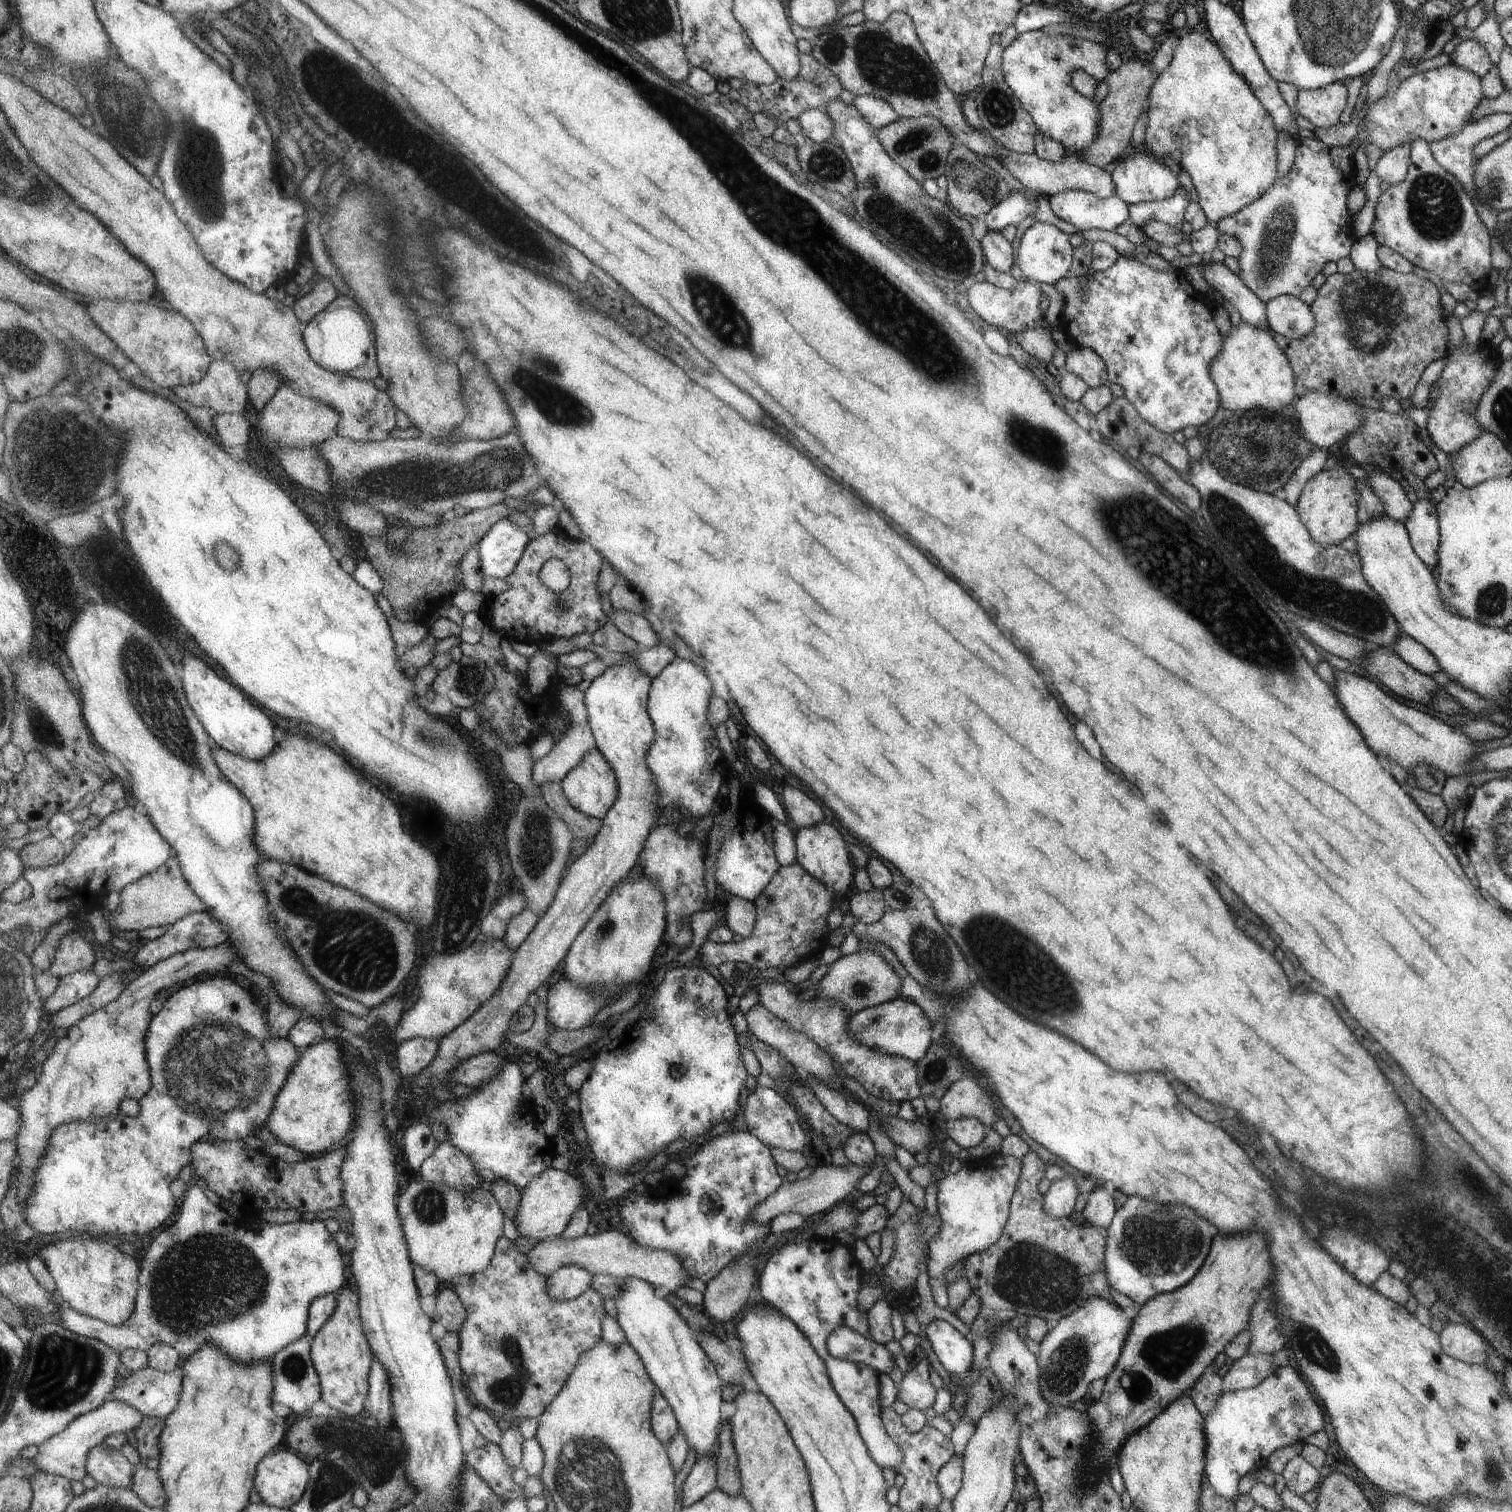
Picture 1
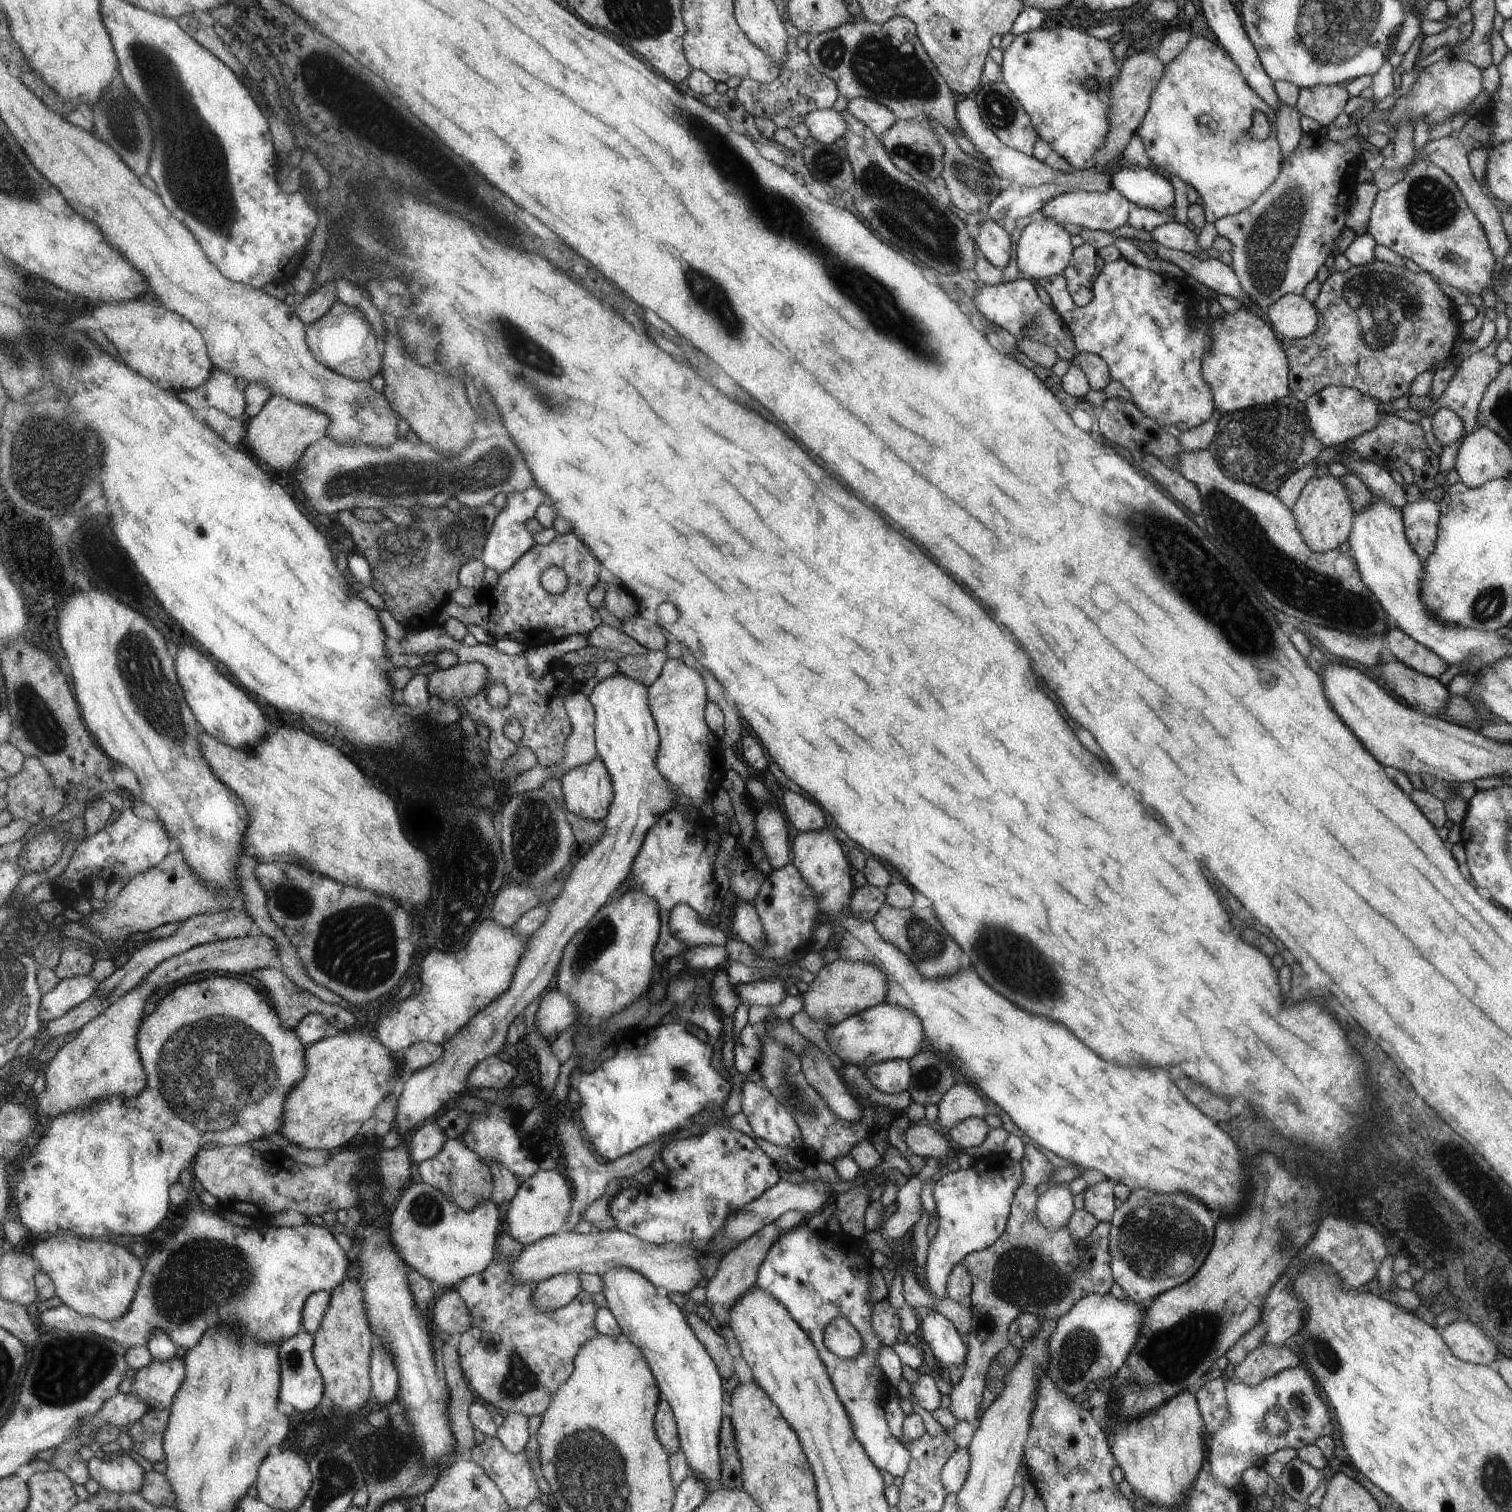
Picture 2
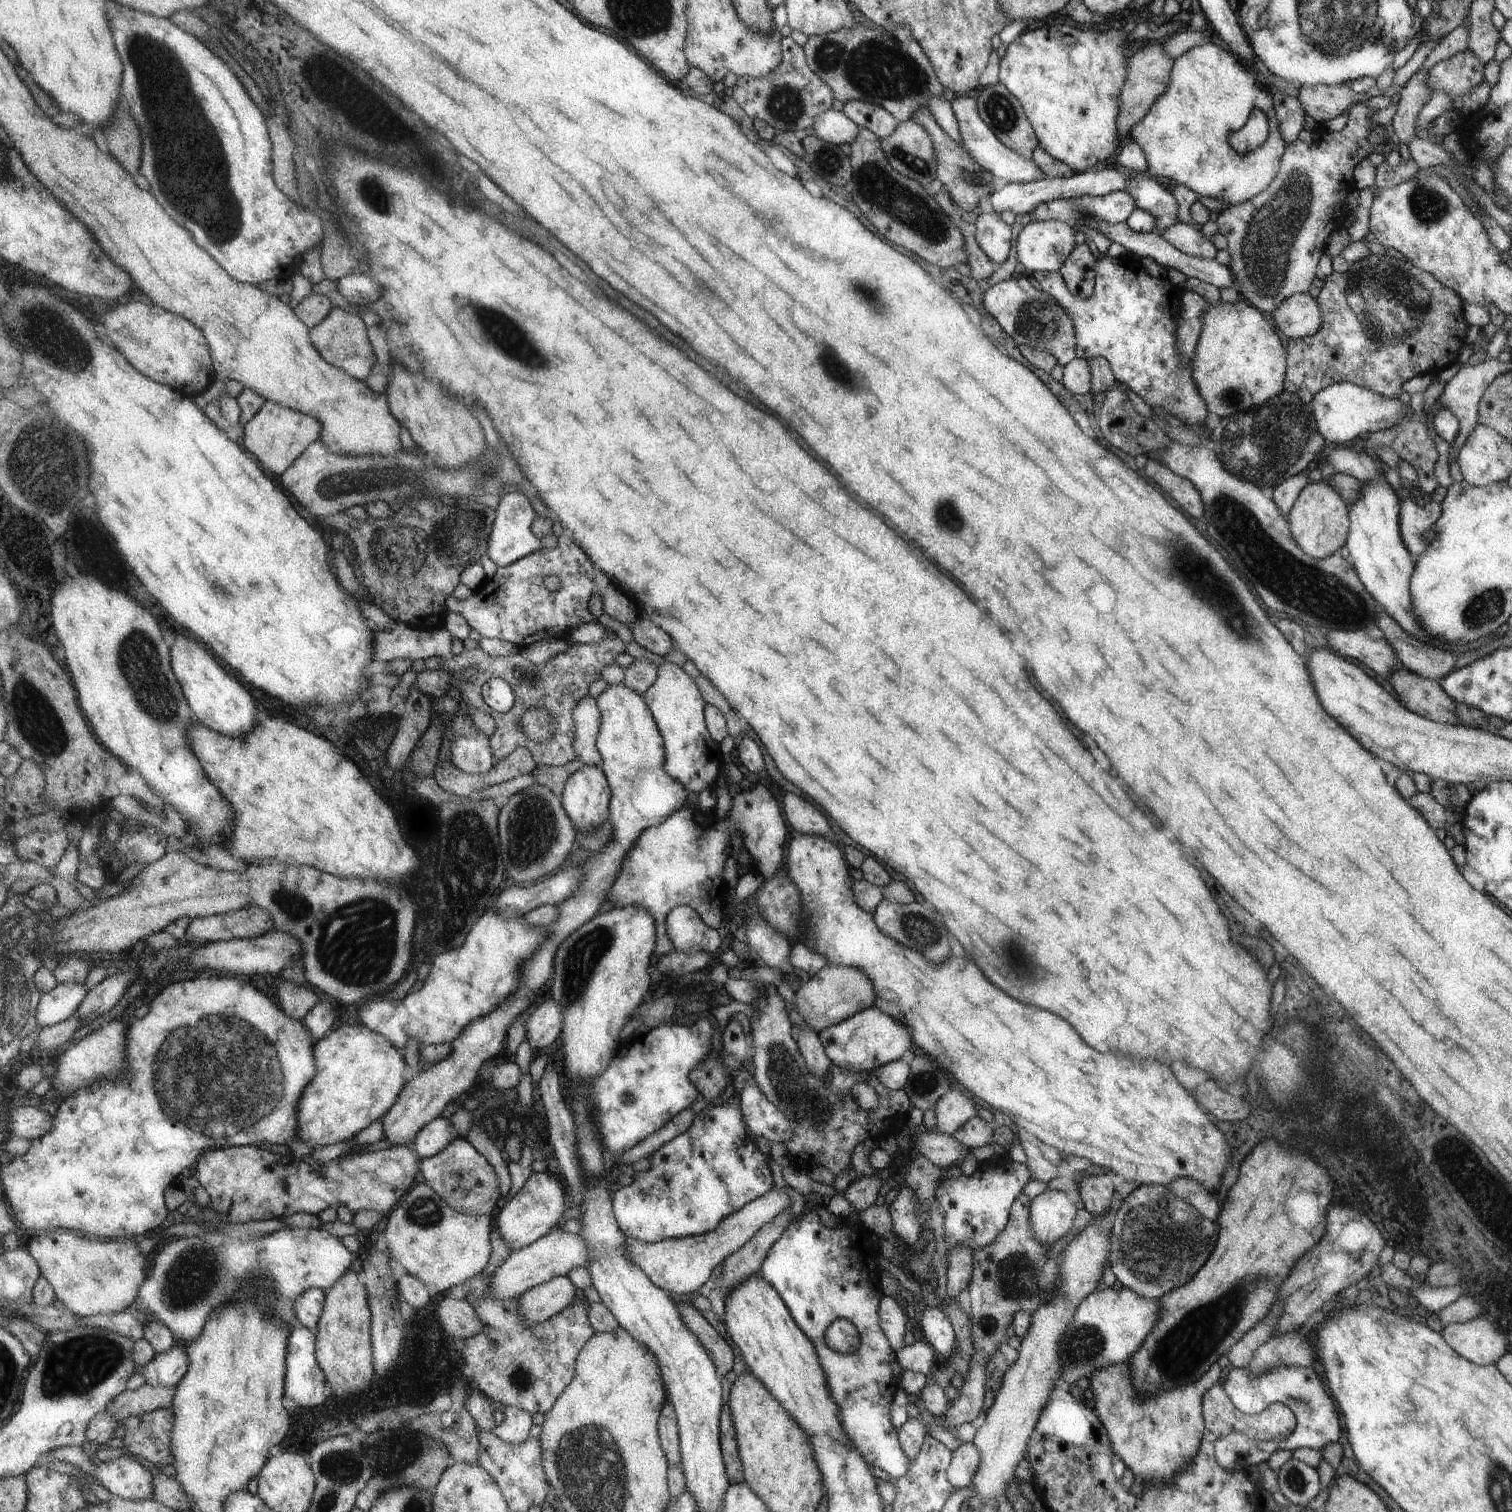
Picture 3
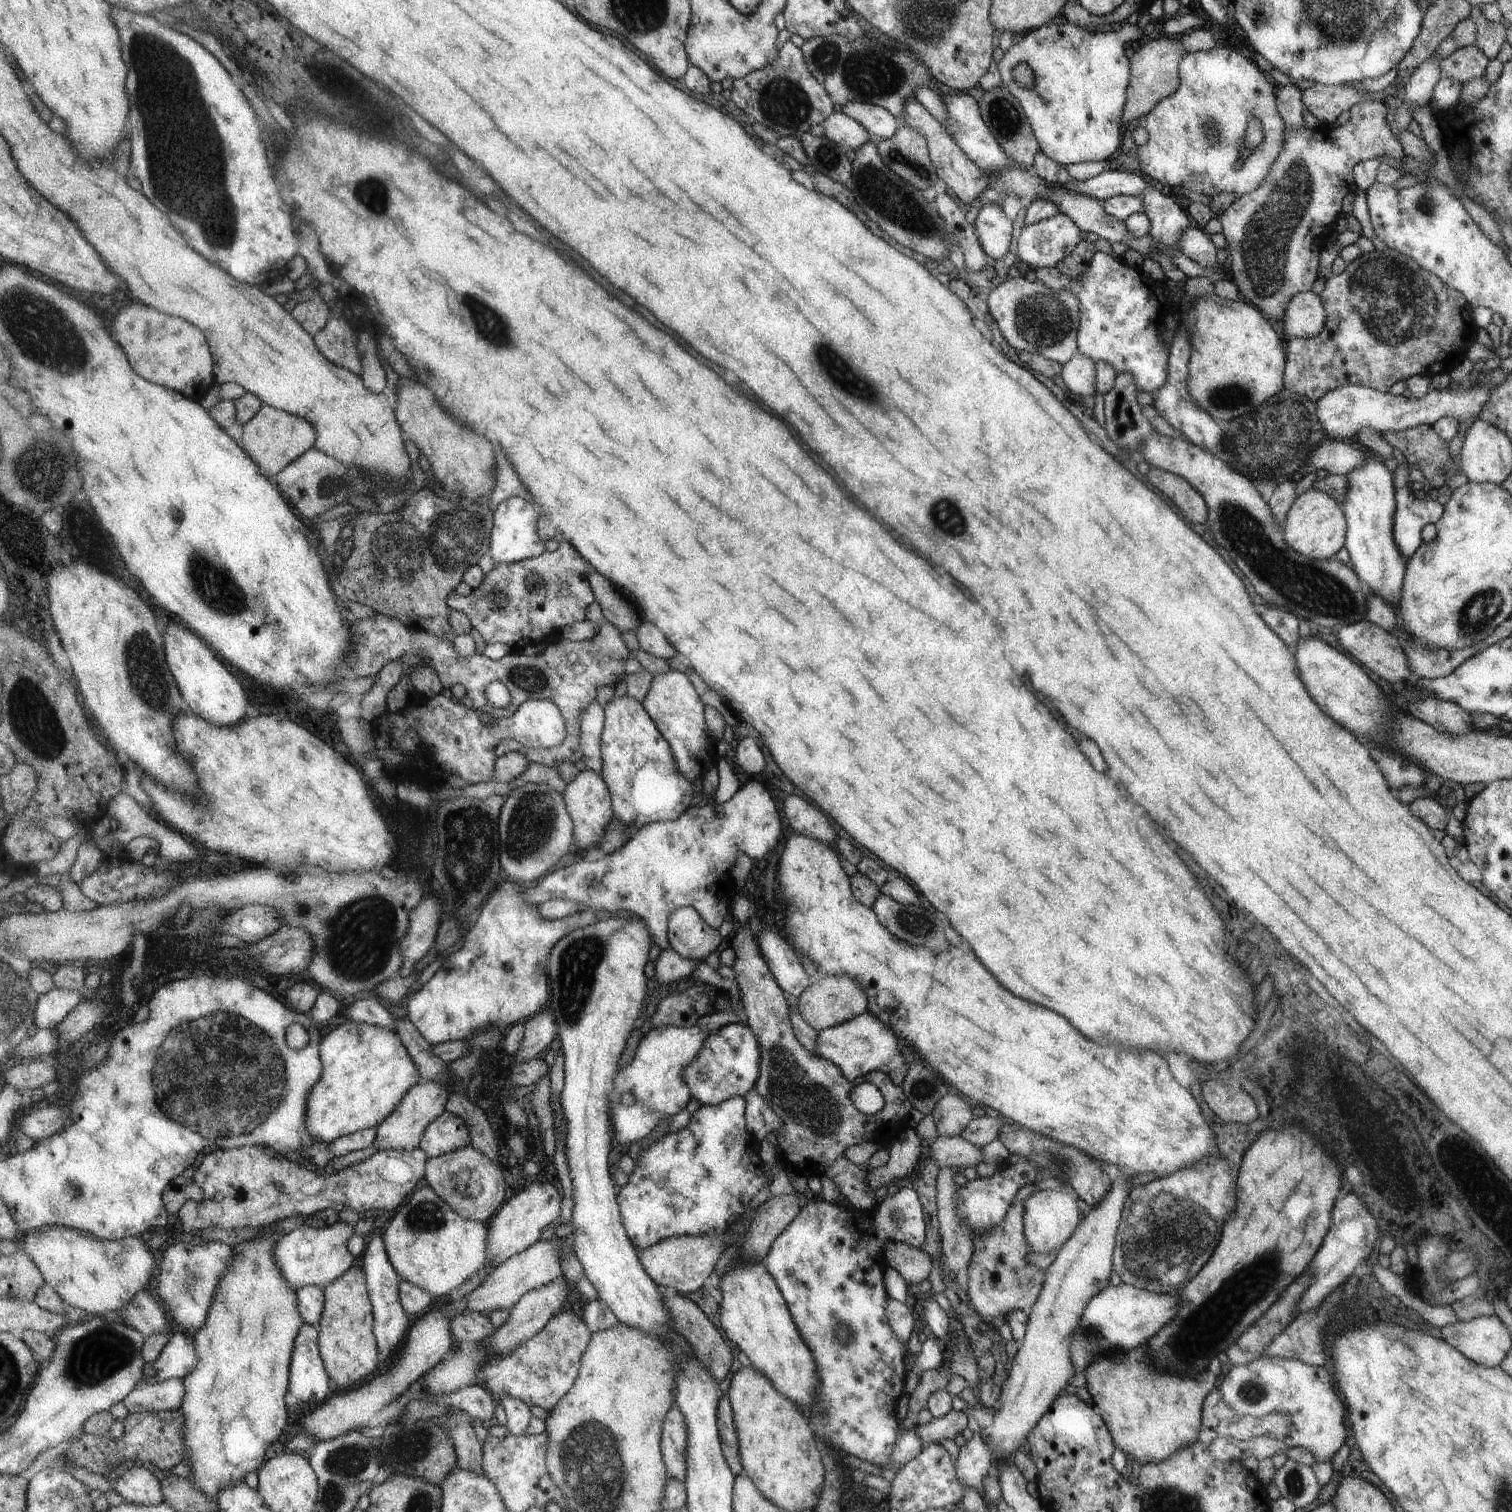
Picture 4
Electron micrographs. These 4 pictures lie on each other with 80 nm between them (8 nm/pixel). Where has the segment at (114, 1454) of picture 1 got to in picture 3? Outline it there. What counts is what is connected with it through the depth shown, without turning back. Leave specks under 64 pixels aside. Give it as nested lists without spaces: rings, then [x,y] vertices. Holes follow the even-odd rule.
[[[128,1453],[114,1461],[94,1462],[95,1479],[109,1492],[122,1499],[154,1498],[153,1474]]]

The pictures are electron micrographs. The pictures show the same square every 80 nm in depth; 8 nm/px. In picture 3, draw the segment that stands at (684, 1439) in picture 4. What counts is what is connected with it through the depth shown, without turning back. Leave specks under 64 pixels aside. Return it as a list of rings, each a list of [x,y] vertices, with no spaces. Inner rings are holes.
[[[667,1402],[659,1419],[662,1445],[670,1466],[679,1465],[682,1462],[682,1440],[681,1430],[678,1423],[678,1412],[675,1405]]]

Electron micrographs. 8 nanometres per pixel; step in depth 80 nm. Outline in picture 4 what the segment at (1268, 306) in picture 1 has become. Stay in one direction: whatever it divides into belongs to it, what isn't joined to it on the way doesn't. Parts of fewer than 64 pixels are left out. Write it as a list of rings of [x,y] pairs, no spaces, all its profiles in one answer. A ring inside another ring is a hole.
[[[1303,291],[1290,298],[1285,317],[1279,321],[1286,338],[1309,338],[1326,324],[1325,304],[1318,294]]]

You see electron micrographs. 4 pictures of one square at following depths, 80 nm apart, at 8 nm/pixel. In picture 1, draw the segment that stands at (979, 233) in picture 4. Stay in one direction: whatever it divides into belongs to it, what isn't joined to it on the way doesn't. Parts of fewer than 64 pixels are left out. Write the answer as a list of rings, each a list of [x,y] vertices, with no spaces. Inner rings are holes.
[[[986,230],[980,242],[985,264],[995,270],[1009,272],[1013,262],[1013,246],[1001,235],[1001,231]]]

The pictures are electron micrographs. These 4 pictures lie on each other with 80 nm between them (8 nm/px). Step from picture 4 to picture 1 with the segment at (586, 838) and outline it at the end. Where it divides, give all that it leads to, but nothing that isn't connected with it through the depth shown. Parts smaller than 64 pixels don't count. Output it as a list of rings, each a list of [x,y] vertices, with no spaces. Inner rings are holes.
[[[598,747],[589,750],[589,754],[567,774],[562,784],[565,795],[575,809],[597,819],[604,820],[619,800],[619,778],[611,762]]]

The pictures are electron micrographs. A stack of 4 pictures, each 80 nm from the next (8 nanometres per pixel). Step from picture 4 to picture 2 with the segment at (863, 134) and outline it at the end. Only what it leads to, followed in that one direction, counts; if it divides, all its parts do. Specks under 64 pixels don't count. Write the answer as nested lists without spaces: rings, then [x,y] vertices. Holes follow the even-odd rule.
[[[832,108],[807,113],[803,123],[809,130],[809,136],[820,143],[835,143],[846,131],[842,114]]]

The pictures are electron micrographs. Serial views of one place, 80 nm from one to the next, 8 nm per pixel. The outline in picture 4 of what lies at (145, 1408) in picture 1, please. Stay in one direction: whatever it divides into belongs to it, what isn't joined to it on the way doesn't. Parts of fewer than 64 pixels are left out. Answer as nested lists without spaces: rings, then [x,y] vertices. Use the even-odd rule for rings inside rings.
[[[175,1329],[172,1339],[164,1346],[154,1362],[157,1378],[166,1381],[173,1377],[185,1378],[199,1362],[196,1338],[193,1332]]]

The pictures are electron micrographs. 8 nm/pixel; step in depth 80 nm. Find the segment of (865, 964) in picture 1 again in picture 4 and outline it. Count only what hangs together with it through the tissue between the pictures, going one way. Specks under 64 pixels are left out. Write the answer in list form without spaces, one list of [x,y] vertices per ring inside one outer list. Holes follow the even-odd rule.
[[[828,975],[827,977],[815,976],[813,982],[803,989],[796,998],[799,1014],[809,1026],[817,1032],[827,1027],[850,1021],[857,1015],[866,1012],[869,1004],[865,996],[862,984],[852,979],[849,975]]]

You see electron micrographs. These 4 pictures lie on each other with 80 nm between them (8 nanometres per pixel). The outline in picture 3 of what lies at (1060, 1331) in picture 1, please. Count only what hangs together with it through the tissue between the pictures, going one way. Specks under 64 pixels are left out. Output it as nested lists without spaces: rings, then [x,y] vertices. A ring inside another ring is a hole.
[[[1111,1286],[1111,1287],[1107,1287],[1107,1288],[1104,1288],[1104,1289],[1095,1290],[1095,1292],[1089,1294],[1076,1307],[1076,1312],[1075,1312],[1074,1316],[1072,1317],[1072,1320],[1071,1320],[1070,1324],[1068,1325],[1067,1330],[1064,1331],[1064,1334],[1062,1335],[1062,1338],[1060,1339],[1059,1352],[1060,1352],[1060,1363],[1062,1364],[1062,1368],[1061,1368],[1061,1370],[1062,1370],[1062,1376],[1058,1380],[1058,1386],[1061,1387],[1061,1388],[1069,1388],[1069,1382],[1072,1382],[1072,1386],[1073,1386],[1073,1380],[1077,1380],[1078,1378],[1083,1378],[1083,1377],[1088,1378],[1088,1376],[1091,1373],[1093,1373],[1094,1370],[1100,1369],[1101,1367],[1104,1367],[1106,1364],[1122,1363],[1123,1361],[1127,1360],[1127,1358],[1129,1358],[1133,1353],[1135,1353],[1142,1346],[1142,1342],[1147,1337],[1147,1334],[1149,1334],[1151,1332],[1151,1330],[1156,1326],[1156,1323],[1158,1322],[1158,1319],[1160,1318],[1159,1312],[1160,1312],[1160,1302],[1159,1302],[1159,1299],[1152,1299],[1152,1298],[1144,1297],[1143,1295],[1137,1294],[1135,1291],[1132,1291],[1131,1289],[1128,1289],[1127,1287],[1123,1287],[1122,1286],[1121,1288],[1119,1288],[1119,1290],[1115,1290],[1115,1288],[1113,1288]]]

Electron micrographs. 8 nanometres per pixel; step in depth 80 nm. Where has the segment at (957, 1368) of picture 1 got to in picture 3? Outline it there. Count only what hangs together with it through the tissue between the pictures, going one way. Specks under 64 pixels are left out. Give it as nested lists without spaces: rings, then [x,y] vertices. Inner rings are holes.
[[[929,1303],[922,1312],[920,1332],[943,1363],[955,1348],[955,1337],[949,1319],[936,1303]]]

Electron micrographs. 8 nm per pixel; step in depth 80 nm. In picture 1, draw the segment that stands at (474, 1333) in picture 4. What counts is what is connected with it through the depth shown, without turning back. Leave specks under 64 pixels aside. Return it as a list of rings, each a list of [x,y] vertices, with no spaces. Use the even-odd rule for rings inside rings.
[[[451,1288],[441,1290],[436,1300],[434,1322],[445,1327],[446,1331],[460,1332],[467,1320],[467,1310],[456,1290]]]

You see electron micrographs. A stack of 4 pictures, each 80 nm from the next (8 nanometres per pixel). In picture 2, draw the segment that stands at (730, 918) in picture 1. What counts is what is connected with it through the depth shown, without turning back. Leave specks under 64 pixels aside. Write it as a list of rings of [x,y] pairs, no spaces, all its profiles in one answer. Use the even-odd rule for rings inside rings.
[[[738,900],[731,914],[732,930],[739,940],[748,944],[753,951],[761,951],[765,945],[762,924],[754,906]]]

